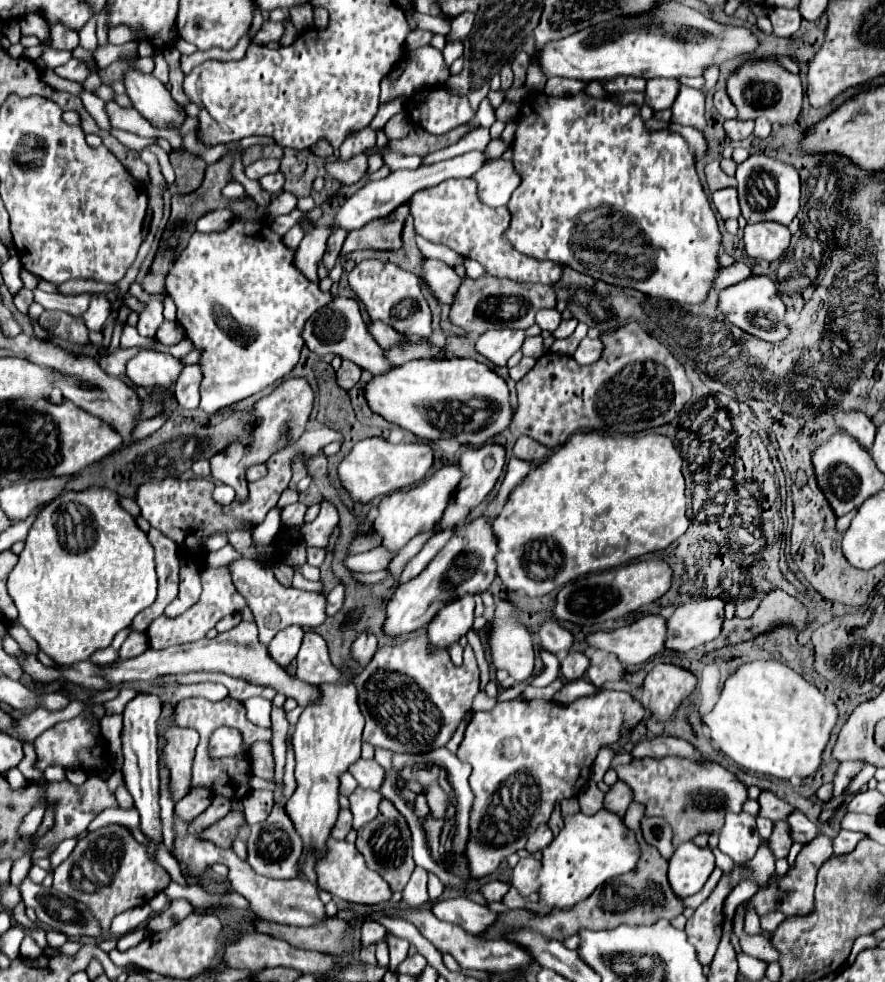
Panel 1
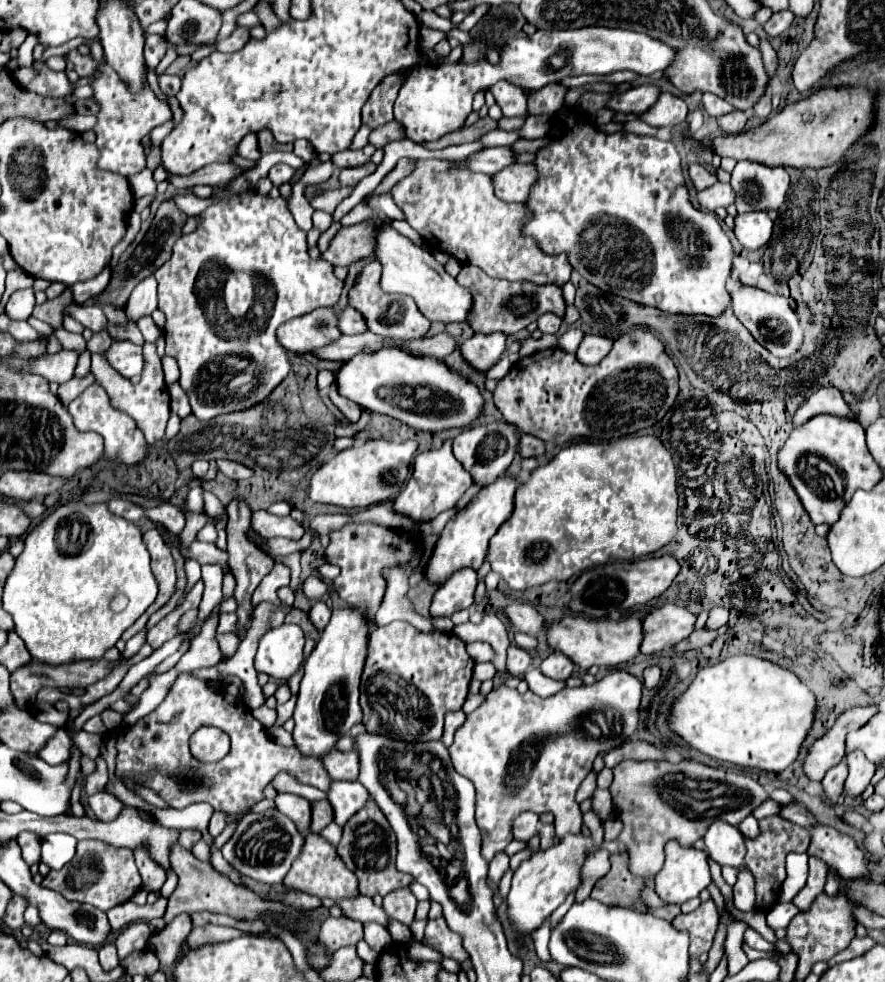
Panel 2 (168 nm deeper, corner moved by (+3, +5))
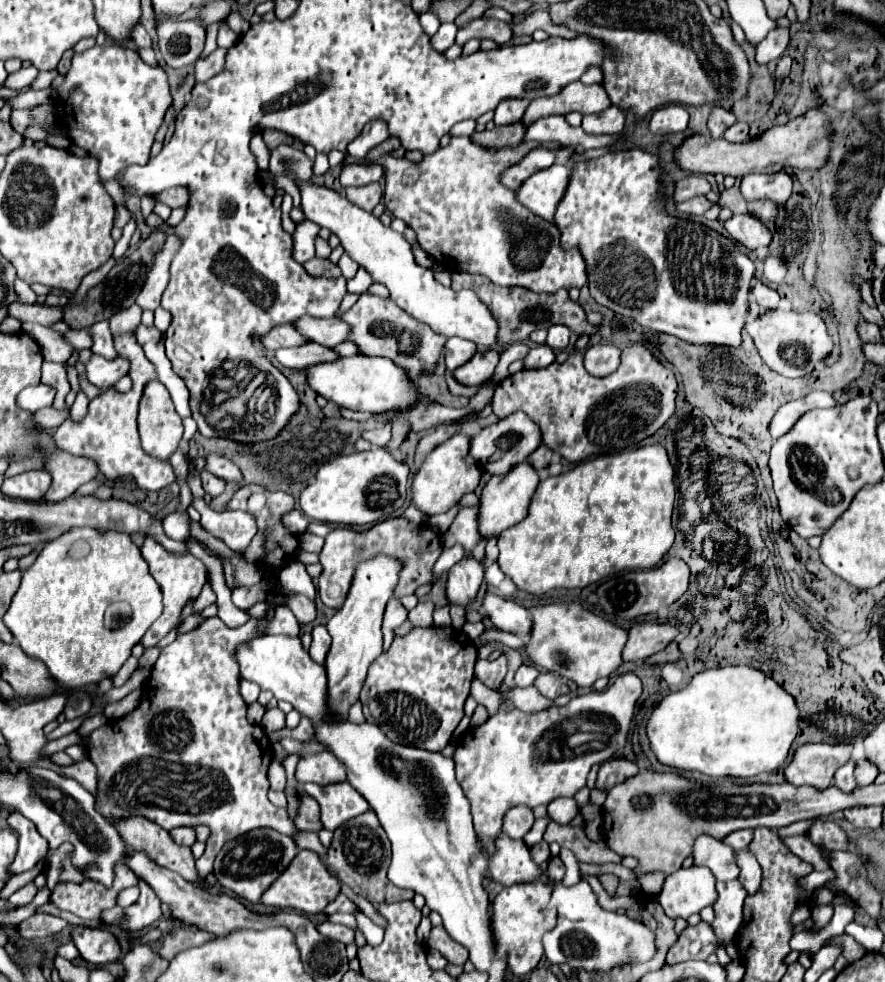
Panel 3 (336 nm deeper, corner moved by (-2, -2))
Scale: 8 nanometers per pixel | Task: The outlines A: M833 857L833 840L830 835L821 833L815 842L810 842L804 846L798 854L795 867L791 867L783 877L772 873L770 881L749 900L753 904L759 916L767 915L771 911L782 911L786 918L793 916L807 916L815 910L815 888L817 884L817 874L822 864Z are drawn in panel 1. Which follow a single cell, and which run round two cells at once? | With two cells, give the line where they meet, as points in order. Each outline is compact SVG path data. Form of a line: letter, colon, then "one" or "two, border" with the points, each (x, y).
A: one

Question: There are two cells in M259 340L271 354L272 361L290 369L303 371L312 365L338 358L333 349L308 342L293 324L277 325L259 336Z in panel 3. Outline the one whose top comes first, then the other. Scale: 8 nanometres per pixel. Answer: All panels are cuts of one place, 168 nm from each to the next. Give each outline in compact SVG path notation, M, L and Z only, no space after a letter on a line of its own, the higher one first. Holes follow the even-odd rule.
M293 324L277 325L263 336L259 336L260 343L264 345L267 352L272 354L276 349L296 347L309 343L299 330L294 329Z
M311 342L296 347L276 349L271 354L272 361L277 364L301 371L312 365L334 361L336 358L338 356L333 349Z

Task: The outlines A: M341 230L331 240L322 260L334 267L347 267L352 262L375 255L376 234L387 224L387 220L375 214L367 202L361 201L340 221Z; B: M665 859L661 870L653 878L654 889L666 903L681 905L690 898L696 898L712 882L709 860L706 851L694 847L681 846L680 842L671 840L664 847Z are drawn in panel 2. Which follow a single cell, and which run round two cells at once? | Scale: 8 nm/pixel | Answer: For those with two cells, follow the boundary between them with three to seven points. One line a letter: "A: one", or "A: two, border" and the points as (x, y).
A: two, border (375, 214), (353, 225), (342, 227)
B: one

